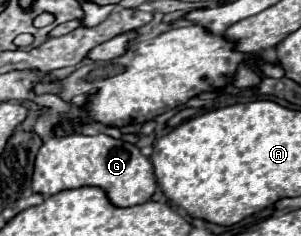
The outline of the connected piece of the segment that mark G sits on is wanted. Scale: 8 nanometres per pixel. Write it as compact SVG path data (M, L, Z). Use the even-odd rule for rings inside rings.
M69 134L63 138L47 138L39 148L33 172L33 192L43 196L53 196L63 190L81 188L81 186L99 186L107 192L109 200L115 206L135 206L151 200L157 182L153 174L153 164L135 144L115 140L107 134L85 136L85 134Z

